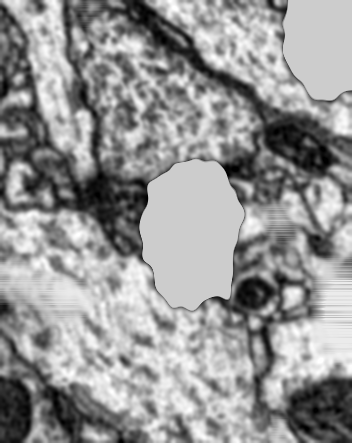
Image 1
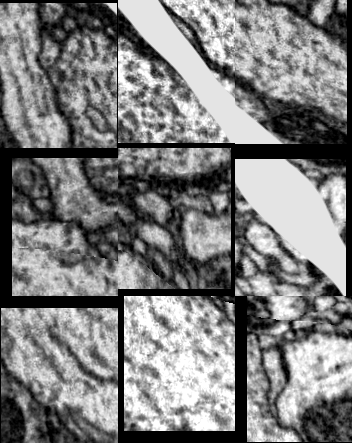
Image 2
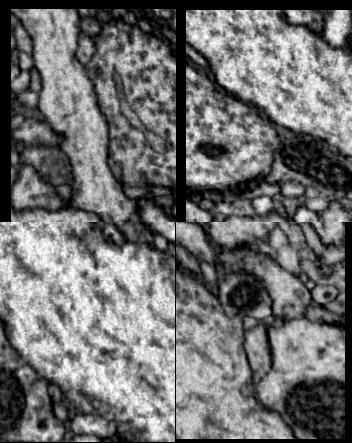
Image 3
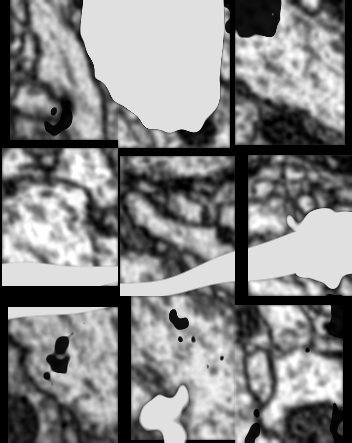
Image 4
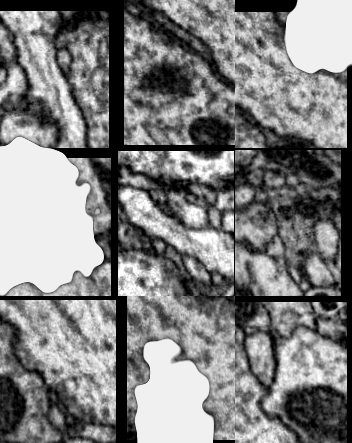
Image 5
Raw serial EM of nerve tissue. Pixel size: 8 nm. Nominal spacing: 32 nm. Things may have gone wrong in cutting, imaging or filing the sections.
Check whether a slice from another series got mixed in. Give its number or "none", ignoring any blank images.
none

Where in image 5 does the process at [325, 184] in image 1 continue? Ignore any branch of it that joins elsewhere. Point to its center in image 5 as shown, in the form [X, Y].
[327, 233]

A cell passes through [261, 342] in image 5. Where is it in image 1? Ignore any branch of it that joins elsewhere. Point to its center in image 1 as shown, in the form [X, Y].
[260, 354]

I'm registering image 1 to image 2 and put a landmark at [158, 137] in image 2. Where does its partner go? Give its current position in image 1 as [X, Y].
[173, 130]

